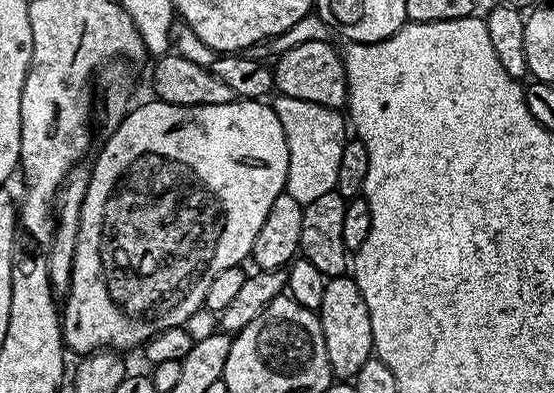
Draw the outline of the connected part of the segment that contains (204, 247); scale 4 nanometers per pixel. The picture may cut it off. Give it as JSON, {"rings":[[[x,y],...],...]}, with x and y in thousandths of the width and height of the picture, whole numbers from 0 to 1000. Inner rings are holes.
{"rings":[[[269,254],[258,270],[244,267],[227,298],[197,333],[199,354],[184,372],[170,422],[162,433],[162,466],[152,499],[152,519],[144,529],[144,570],[134,669],[126,695],[126,735],[117,740],[119,779],[110,781],[112,868],[121,893],[135,903],[153,906],[173,891],[200,888],[229,896],[240,880],[262,883],[271,863],[303,835],[334,830],[347,794],[366,786],[375,733],[383,712],[404,692],[404,682],[419,682],[442,669],[453,654],[451,634],[462,611],[462,590],[469,590],[477,560],[484,552],[484,529],[498,499],[513,491],[520,448],[520,366],[513,346],[513,326],[505,326],[505,305],[498,295],[493,267],[473,254],[424,254],[412,265],[375,265],[374,270],[319,270],[301,260]]]}

